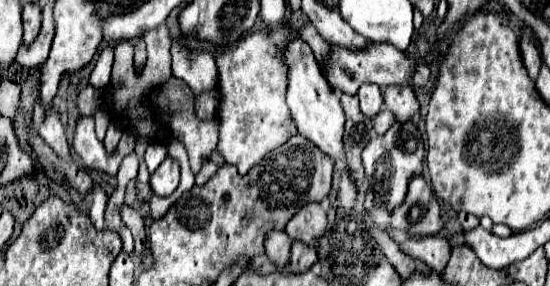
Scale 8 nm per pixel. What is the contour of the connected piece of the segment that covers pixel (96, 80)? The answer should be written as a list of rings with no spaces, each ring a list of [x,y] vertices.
[[[105,47],[103,53],[99,55],[99,59],[95,61],[95,67],[89,75],[89,83],[93,87],[105,87],[109,85],[111,79],[111,67],[113,67],[113,47]]]

